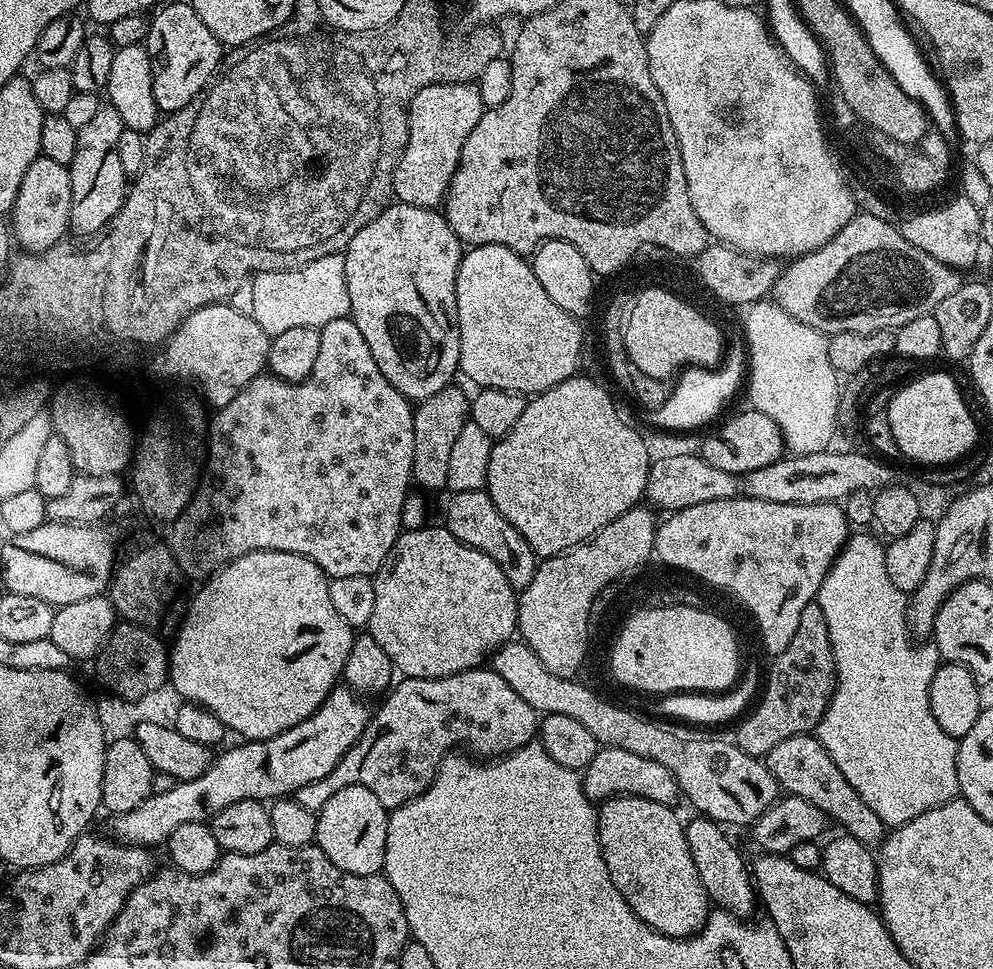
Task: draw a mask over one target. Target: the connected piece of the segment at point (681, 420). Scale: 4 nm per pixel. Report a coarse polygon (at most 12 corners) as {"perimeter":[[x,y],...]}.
{"perimeter":[[746,348],[720,367],[690,366],[650,420],[694,430],[741,387]]}

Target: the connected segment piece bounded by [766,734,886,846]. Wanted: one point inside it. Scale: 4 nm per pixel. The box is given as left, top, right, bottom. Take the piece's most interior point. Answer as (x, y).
(803, 764)

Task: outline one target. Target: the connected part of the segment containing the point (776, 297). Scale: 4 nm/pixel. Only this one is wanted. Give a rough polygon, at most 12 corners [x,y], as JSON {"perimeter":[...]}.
{"perimeter":[[857,211],[770,296],[817,332],[935,313],[961,273]]}

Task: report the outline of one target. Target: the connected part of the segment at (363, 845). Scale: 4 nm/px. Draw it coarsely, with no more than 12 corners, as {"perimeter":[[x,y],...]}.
{"perimeter":[[351,784],[322,806],[315,843],[359,876],[384,867],[389,809]]}

